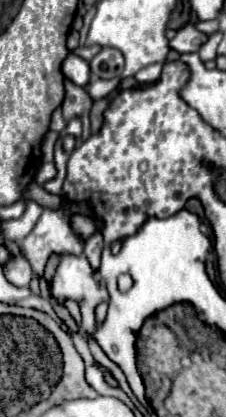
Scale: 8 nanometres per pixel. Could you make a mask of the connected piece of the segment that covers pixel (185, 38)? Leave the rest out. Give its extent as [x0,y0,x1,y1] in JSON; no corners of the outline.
[170,23,208,53]

